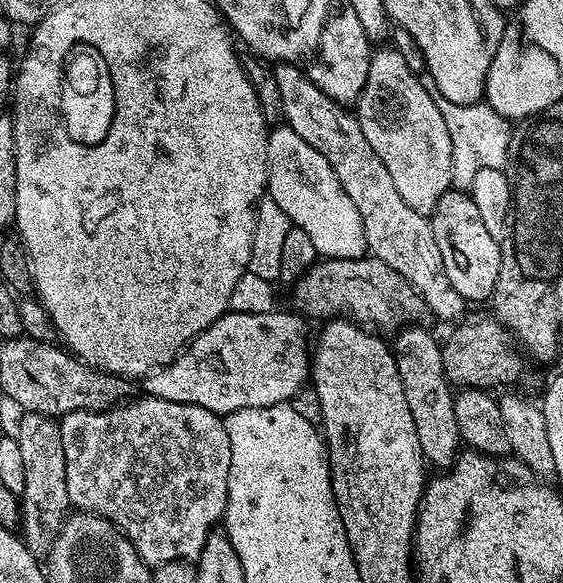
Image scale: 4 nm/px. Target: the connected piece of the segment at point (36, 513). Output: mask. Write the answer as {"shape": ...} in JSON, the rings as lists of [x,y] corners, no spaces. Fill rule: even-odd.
{"shape":[[[26,411],[20,416],[17,450],[21,454],[21,466],[25,466],[25,490],[21,493],[21,536],[28,548],[39,550],[39,547],[42,549],[49,540],[43,520],[58,521],[69,508],[65,450],[59,425],[54,419]]]}

